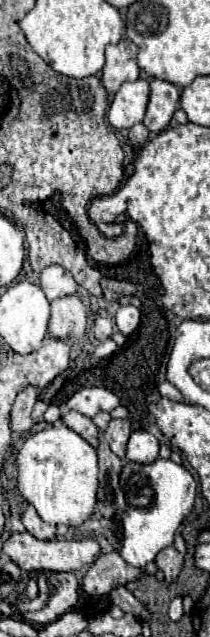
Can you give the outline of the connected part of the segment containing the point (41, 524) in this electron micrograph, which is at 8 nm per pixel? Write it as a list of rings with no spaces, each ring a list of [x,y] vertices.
[[[29,505],[27,511],[23,513],[21,521],[23,521],[25,529],[27,529],[33,537],[37,537],[37,539],[41,539],[41,541],[49,541],[49,539],[55,537],[55,527],[49,525],[49,523],[45,523],[31,505]]]

